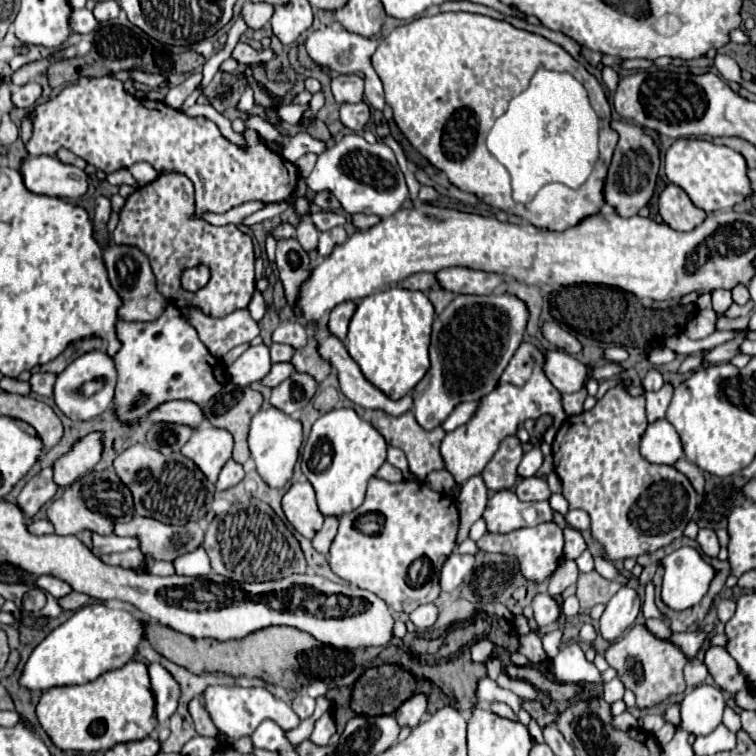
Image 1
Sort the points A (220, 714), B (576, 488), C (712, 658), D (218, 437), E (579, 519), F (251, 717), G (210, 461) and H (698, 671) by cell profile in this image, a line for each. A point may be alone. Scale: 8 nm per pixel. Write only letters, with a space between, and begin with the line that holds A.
A F
B
C
D G
E
H

